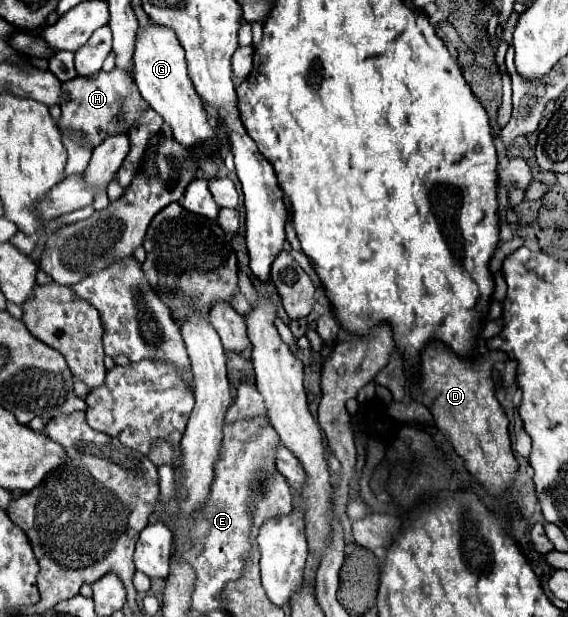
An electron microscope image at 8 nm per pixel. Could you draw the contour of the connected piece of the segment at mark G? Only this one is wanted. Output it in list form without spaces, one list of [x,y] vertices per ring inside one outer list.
[[[150,22],[146,28],[140,28],[136,34],[136,50],[132,64],[134,82],[142,98],[156,110],[162,120],[170,126],[174,140],[184,148],[202,146],[214,138],[214,126],[208,124],[208,114],[204,110],[202,98],[194,92],[192,80],[188,78],[184,48],[176,40],[176,34],[170,28]]]

